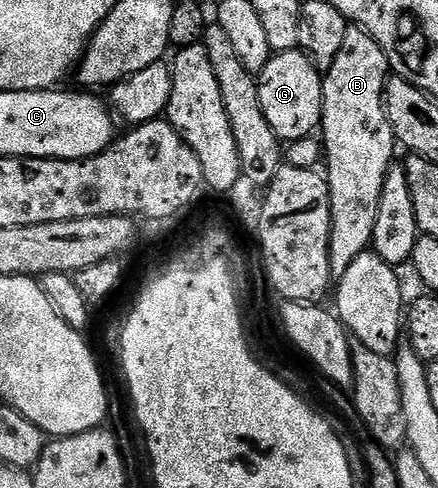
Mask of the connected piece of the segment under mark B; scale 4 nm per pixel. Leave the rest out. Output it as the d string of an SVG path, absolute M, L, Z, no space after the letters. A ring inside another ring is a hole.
M350 26L346 38L342 41L342 50L338 58L323 73L324 77L324 113L320 119L322 135L322 156L328 160L326 179L330 190L330 210L332 211L332 229L330 230L330 270L333 277L339 278L354 263L358 254L369 251L374 234L374 222L378 218L378 202L382 202L382 186L386 174L393 168L392 155L398 152L396 135L386 118L384 109L384 85L390 79L388 59L374 42L374 38L363 28Z

